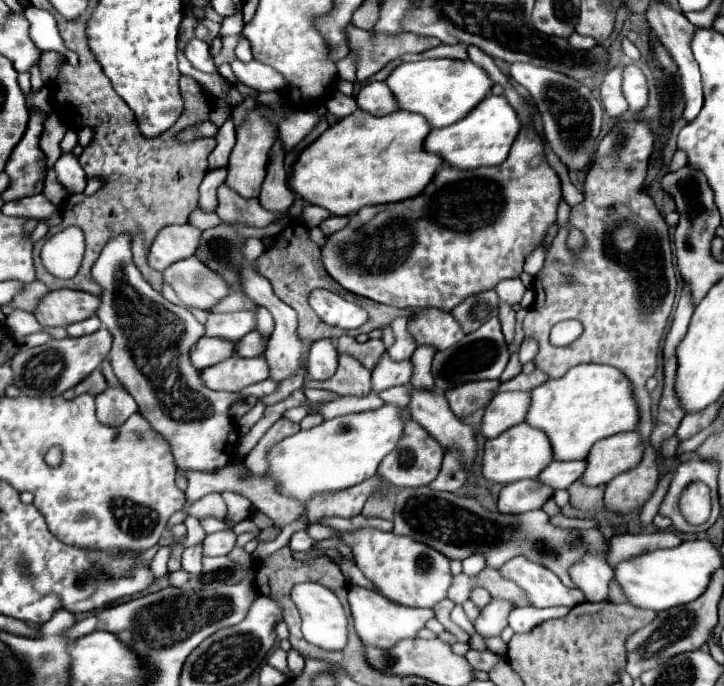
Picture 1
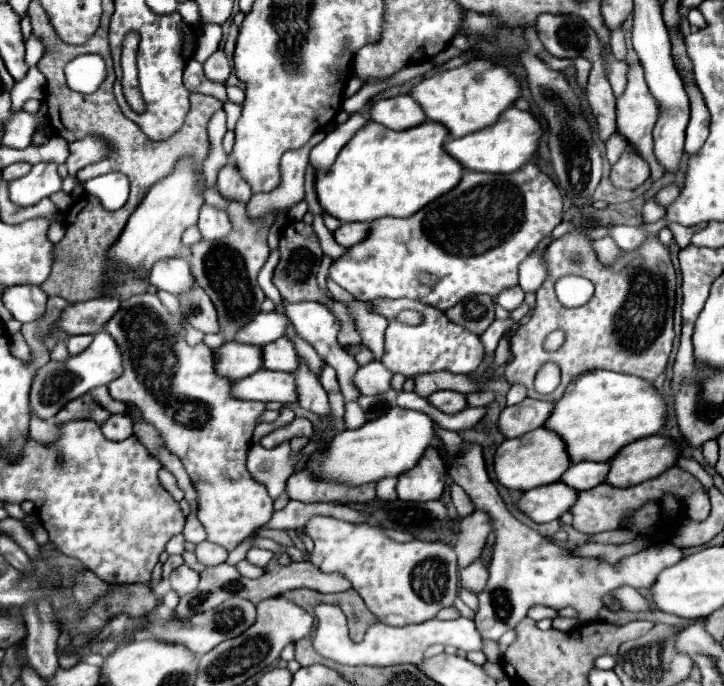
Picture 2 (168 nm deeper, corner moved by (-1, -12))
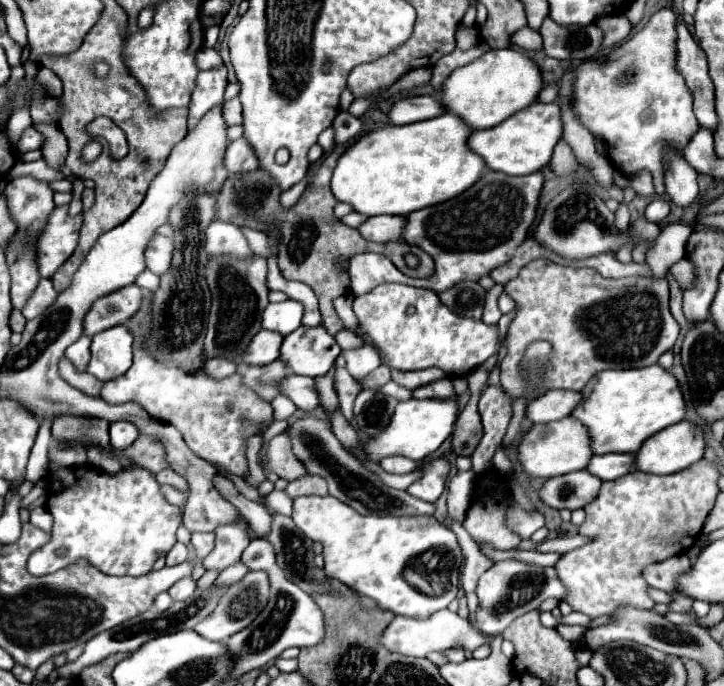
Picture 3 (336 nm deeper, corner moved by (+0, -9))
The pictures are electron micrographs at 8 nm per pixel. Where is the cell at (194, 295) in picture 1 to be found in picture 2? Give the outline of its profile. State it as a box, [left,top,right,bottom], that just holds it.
[150,258,194,296]

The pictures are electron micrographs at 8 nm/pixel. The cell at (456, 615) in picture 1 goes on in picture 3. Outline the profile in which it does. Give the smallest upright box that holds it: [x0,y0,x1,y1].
[381,609,493,657]

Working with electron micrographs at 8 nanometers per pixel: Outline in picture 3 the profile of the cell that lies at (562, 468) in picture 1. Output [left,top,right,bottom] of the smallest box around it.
[587,453,635,481]

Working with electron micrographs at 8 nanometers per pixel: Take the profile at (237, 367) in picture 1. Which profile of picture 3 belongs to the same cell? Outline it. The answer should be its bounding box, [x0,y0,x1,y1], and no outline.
[279,375,321,411]

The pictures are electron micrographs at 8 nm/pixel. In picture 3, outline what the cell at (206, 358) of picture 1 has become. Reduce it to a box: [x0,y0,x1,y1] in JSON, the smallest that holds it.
[243,329,283,365]

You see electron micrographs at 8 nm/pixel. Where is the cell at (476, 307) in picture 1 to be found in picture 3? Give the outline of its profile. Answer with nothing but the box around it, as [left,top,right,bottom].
[439,281,485,319]

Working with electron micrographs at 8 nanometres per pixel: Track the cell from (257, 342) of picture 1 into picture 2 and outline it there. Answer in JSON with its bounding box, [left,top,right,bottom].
[262,336,298,372]

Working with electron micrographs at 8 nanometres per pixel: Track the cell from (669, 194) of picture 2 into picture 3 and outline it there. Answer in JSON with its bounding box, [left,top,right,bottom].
[645,199,671,223]

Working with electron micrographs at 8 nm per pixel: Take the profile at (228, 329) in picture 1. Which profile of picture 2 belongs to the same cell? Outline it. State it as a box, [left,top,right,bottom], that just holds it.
[234,312,288,346]

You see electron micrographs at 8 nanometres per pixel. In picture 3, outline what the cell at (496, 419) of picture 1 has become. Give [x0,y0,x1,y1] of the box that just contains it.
[527,391,581,423]

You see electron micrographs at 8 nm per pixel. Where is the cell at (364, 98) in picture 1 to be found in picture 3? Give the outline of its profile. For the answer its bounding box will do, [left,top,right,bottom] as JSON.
[389,95,445,125]

